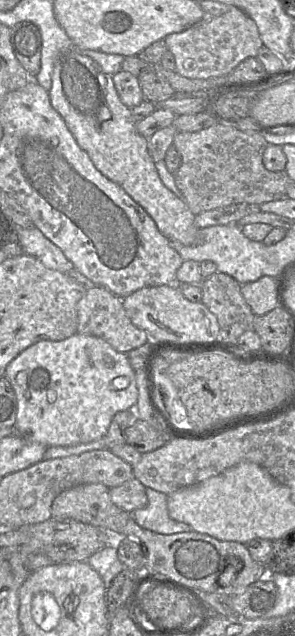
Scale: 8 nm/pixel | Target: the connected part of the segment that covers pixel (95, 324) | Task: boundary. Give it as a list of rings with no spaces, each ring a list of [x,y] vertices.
[[[105,287],[87,289],[78,303],[78,332],[100,337],[117,351],[128,353],[149,341],[146,331],[136,327],[127,315],[122,298]]]

